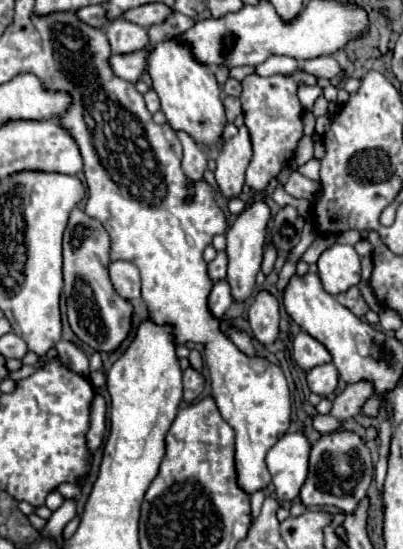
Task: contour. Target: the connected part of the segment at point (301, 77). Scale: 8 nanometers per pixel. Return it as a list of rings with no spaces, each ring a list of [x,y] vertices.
[[[300,70],[292,76],[256,76],[250,74],[242,80],[242,94],[240,102],[244,108],[244,124],[248,128],[250,140],[252,140],[252,160],[246,168],[246,184],[252,190],[264,190],[272,178],[278,176],[278,172],[290,164],[294,158],[294,150],[298,146],[298,140],[302,138],[302,104],[296,96],[300,84],[316,84],[318,78],[308,76],[308,72]]]

